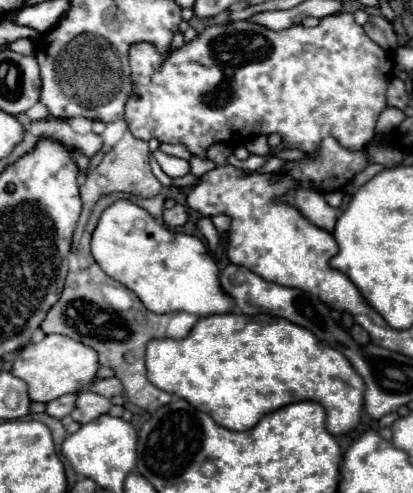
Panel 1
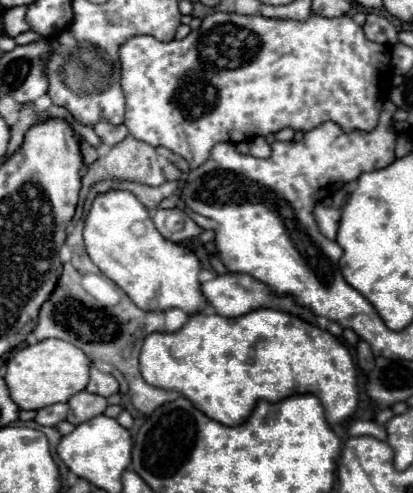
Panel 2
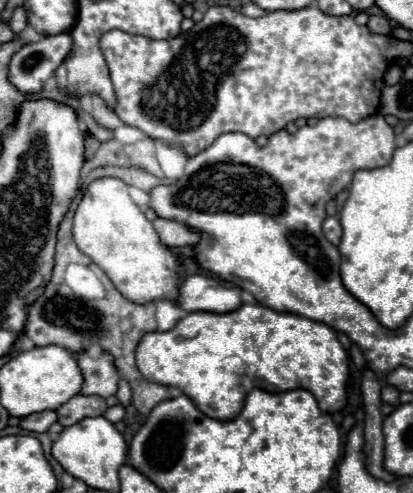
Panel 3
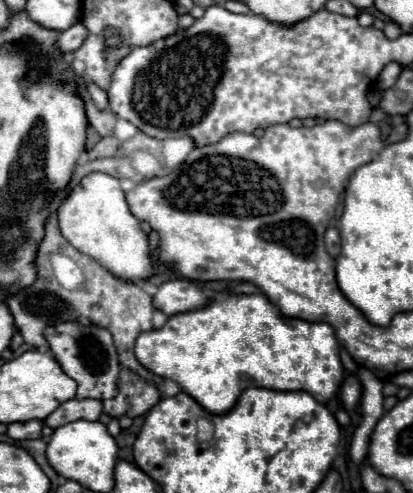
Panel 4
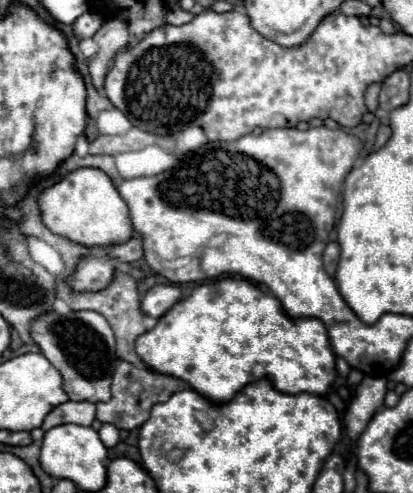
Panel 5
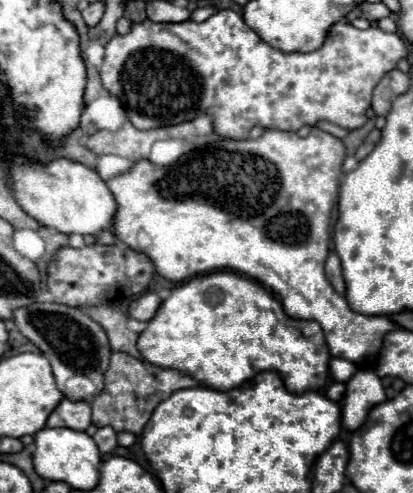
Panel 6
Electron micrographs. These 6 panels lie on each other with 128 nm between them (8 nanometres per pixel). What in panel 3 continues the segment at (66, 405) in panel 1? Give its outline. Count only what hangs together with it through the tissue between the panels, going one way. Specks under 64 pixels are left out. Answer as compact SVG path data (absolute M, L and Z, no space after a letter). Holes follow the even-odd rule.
M40 412L40 414L32 414L20 420L20 428L28 430L28 432L46 432L52 424L56 422L56 412Z

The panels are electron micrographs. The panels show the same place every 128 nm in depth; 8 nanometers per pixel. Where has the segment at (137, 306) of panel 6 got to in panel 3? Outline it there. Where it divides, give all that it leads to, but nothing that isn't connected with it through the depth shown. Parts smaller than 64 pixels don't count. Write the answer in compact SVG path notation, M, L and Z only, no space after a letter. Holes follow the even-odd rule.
M202 274L180 280L178 298L174 302L186 312L230 312L242 304L240 288L224 288L214 278Z

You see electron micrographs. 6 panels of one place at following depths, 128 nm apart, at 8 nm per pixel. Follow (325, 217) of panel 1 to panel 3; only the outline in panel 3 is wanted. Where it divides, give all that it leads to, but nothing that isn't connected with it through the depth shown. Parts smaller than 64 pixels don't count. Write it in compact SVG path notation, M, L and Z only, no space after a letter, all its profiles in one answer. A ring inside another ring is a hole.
M328 216L328 218L324 220L324 236L326 236L326 240L328 240L330 244L334 244L334 246L340 244L342 226L340 226L338 218L330 218L330 216Z

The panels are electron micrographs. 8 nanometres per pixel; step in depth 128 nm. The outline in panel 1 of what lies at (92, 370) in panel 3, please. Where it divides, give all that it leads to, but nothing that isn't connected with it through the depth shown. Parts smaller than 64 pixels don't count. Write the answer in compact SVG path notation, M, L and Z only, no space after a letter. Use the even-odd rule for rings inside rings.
M96 378L90 384L90 390L96 392L96 394L100 394L100 396L112 398L112 396L122 394L122 382L118 378Z

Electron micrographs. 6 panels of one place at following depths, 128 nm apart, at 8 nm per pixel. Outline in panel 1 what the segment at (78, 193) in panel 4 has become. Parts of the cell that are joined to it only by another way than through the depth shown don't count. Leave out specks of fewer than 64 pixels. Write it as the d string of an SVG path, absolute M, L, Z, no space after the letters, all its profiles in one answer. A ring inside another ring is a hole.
M126 198L116 200L100 214L90 246L98 266L132 290L150 312L188 312L200 318L234 308L234 300L220 288L218 266L206 246L194 236L164 228L144 208Z

